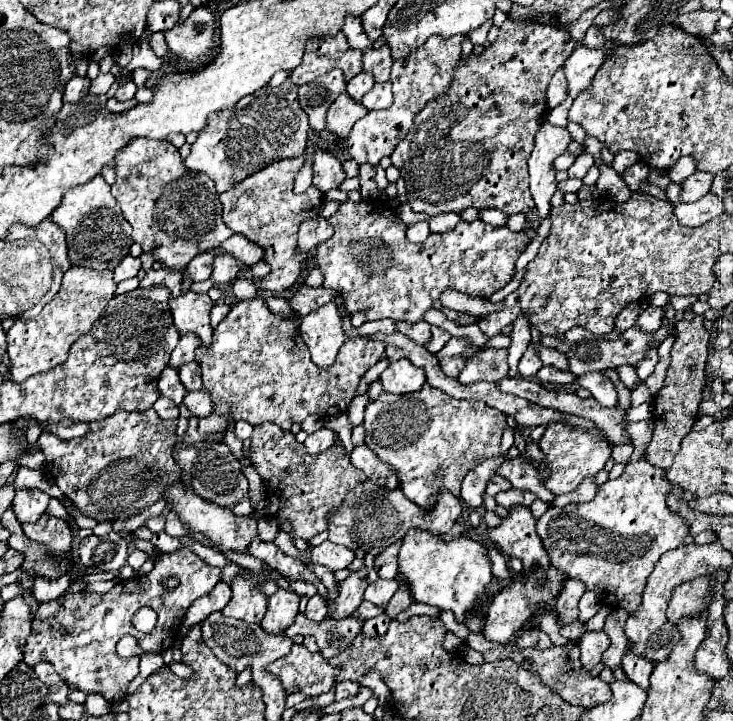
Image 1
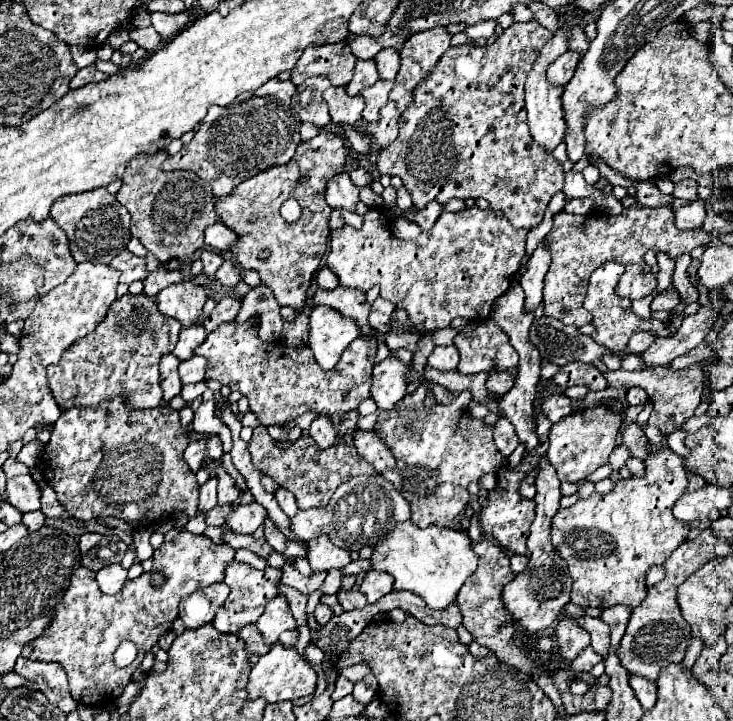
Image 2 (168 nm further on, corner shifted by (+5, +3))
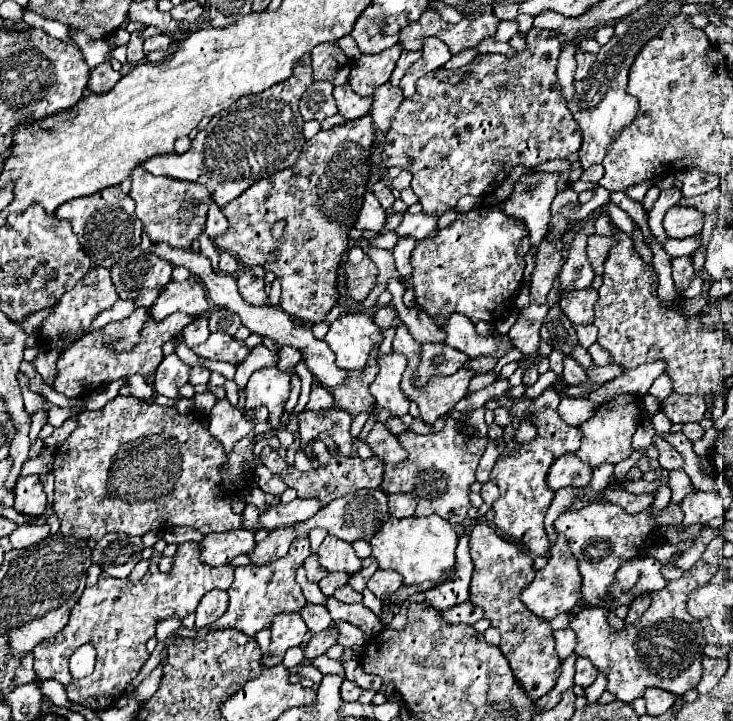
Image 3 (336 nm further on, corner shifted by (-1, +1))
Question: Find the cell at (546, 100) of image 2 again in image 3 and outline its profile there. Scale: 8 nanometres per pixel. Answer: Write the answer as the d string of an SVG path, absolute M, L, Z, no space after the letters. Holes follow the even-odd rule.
M567 44L561 48L561 56L559 56L559 64L557 64L557 78L561 82L561 90L563 90L563 96L567 100L573 98L573 72L575 72L575 54L577 50L577 44Z

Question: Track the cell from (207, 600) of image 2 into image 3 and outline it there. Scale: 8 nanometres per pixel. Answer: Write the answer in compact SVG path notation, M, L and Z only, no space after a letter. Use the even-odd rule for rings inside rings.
M211 590L211 592L207 592L203 596L203 600L199 602L199 606L197 606L195 628L197 630L205 628L205 626L213 624L219 616L223 616L225 610L227 610L227 602L229 602L227 592L223 592L223 590Z

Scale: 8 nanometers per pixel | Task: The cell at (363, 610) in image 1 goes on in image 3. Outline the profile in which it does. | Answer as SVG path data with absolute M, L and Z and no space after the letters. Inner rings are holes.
M349 586L337 588L337 590L333 592L333 598L339 600L339 602L343 602L343 604L357 604L357 602L363 600L363 596L361 596L359 592L355 592L353 588L349 588Z

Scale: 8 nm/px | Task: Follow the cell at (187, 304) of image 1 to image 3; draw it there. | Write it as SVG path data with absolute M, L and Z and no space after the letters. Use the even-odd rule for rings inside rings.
M171 280L157 300L149 308L149 316L157 322L167 318L173 312L185 312L185 314L203 314L207 310L207 296L203 286L197 280L185 280L175 282Z

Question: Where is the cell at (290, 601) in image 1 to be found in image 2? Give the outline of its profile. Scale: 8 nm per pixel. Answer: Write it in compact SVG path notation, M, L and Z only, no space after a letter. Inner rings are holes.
M275 596L267 602L265 612L261 614L261 618L255 622L255 626L259 628L259 632L263 634L267 644L275 644L279 634L285 630L293 630L297 628L295 618L289 610L289 602L285 596Z

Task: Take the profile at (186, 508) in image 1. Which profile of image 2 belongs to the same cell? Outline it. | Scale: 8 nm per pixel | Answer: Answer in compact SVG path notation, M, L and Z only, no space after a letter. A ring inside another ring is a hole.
M257 502L249 504L249 506L239 504L227 516L225 526L235 534L253 534L263 524L265 518L267 518L267 510L261 504L257 504Z

